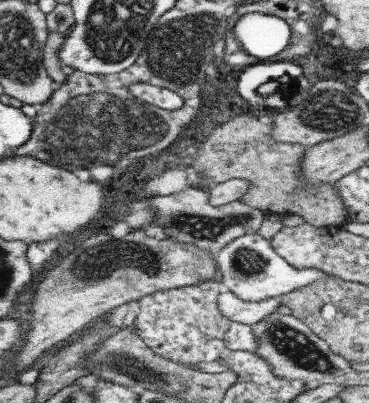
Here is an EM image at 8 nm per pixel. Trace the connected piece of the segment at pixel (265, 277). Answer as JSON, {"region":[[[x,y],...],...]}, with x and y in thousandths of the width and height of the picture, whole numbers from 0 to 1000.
{"region":[[[699,578],[640,591],[596,620],[577,643],[593,685],[599,685],[596,697],[610,705],[612,717],[626,720],[634,732],[645,732],[656,747],[705,749],[726,739],[767,739],[851,697],[921,692],[916,685],[902,685],[902,680],[859,665],[791,660],[743,620],[732,596],[721,596]]]}

